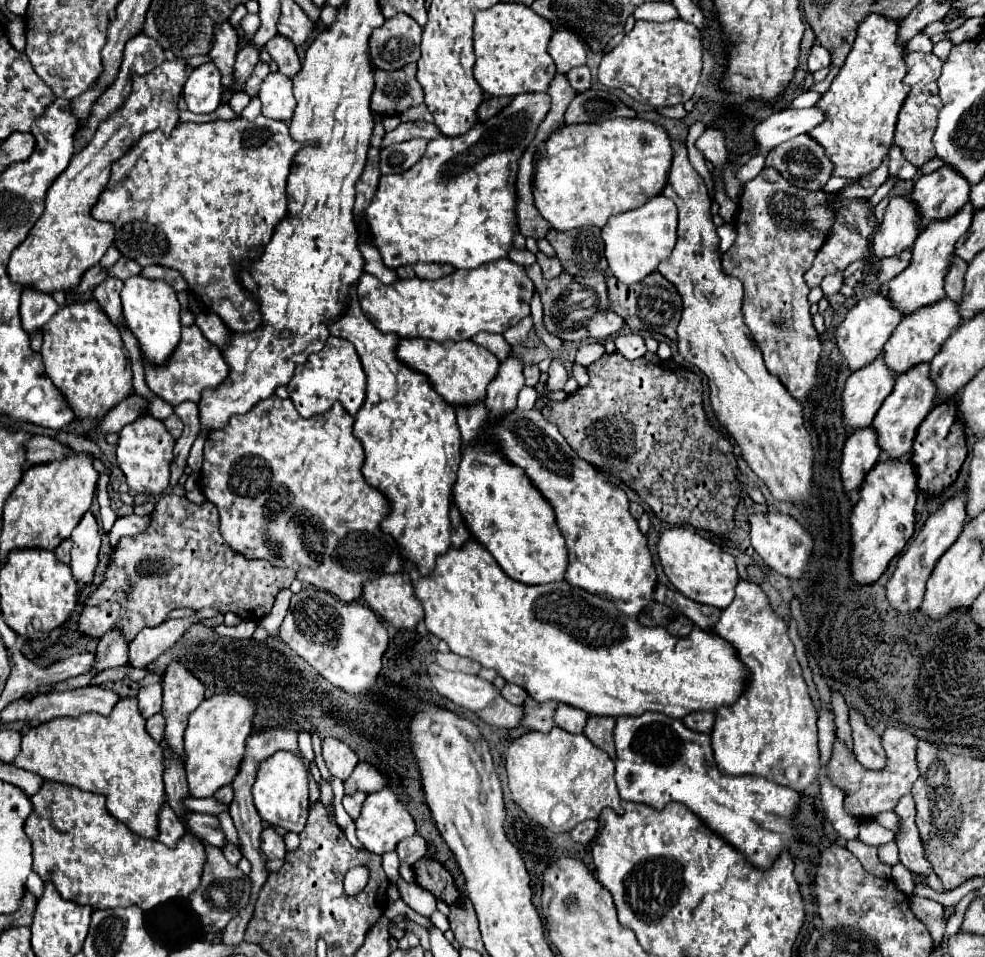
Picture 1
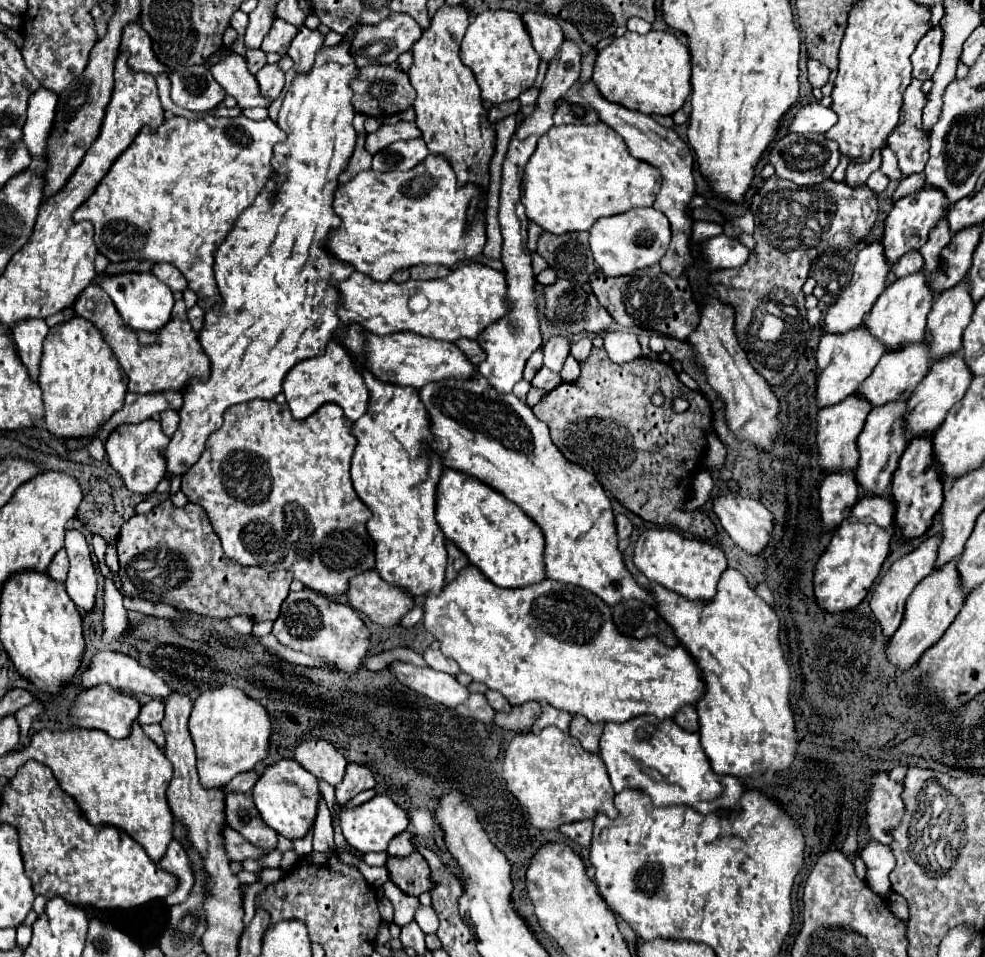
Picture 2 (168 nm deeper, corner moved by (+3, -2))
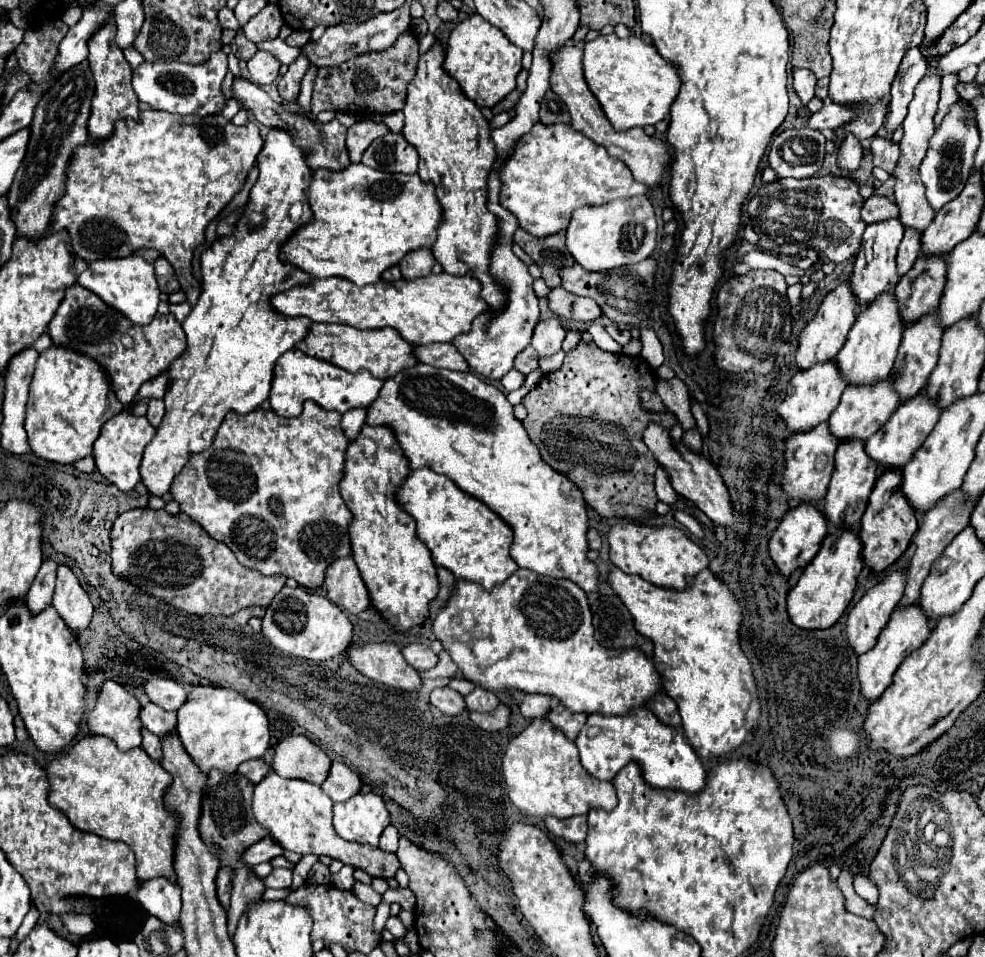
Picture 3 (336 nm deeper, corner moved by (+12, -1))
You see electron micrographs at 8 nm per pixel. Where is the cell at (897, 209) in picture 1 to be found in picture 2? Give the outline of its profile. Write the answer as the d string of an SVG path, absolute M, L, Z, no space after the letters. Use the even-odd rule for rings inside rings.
M876 239L876 241L866 243L864 249L858 253L858 259L856 259L854 269L852 269L850 283L842 289L840 297L836 299L836 303L828 309L828 313L824 317L824 331L842 333L842 331L854 329L860 323L864 323L864 317L870 313L874 301L878 299L878 295L886 287L888 275L890 275L890 263L886 261L886 249L882 245L882 239Z

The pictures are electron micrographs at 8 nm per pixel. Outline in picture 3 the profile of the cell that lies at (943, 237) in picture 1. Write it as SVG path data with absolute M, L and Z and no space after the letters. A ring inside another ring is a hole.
M881 294L881 298L877 298L877 302L873 302L869 310L861 310L861 314L857 314L855 324L849 330L847 342L835 356L835 366L843 376L845 384L871 386L875 382L885 380L893 370L897 348L901 344L901 334L903 326L901 318L897 318L897 300L893 298L893 294Z

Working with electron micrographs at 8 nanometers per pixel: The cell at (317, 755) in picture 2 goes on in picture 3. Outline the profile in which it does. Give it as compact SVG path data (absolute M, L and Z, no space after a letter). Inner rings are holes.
M307 736L283 738L273 756L273 772L281 778L297 778L323 784L331 768L331 758Z

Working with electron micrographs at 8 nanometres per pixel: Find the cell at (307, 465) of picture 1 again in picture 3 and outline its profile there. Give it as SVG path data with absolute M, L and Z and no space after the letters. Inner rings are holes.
M305 402L303 404L303 412L297 418L281 418L277 414L273 414L273 410L253 410L245 416L239 414L227 414L223 424L217 430L217 436L211 444L211 448L207 448L201 454L193 454L191 460L187 462L187 466L177 474L177 478L171 484L171 494L173 498L179 502L181 512L185 512L187 516L191 516L193 520L197 520L209 534L211 538L227 544L233 554L237 556L237 560L253 570L259 570L265 576L271 574L283 574L287 578L295 578L299 586L307 588L307 590L315 590L323 584L325 580L325 568L333 558L343 558L343 556L351 556L351 546L349 546L349 532L347 526L351 522L351 512L345 506L341 494L339 494L339 482L343 478L343 462L345 462L345 450L349 446L345 434L341 434L341 426L339 426L341 414L339 412L327 412L321 410L321 406L317 406L315 402Z

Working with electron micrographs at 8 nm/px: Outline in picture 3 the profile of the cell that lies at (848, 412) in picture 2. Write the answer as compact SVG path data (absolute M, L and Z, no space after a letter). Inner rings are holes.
M827 422L821 426L815 426L809 434L797 434L791 436L785 444L785 472L781 478L781 488L787 494L789 500L801 502L801 504L821 504L821 500L827 494L827 486L835 468L835 450L837 450L837 440L829 434Z

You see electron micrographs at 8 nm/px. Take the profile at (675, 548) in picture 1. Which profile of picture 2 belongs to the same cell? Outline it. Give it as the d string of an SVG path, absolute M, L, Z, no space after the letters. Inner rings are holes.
M648 529L642 533L634 549L634 563L650 581L666 587L668 591L684 595L690 601L714 599L720 575L728 567L720 547L702 543L698 539L688 539L672 529Z

